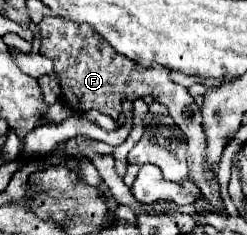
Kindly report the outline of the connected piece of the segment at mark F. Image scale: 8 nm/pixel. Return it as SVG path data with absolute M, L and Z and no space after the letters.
M44 17L40 21L40 55L54 61L54 73L60 79L62 97L66 99L68 107L76 113L84 113L90 109L98 109L106 115L116 115L122 109L122 99L138 99L142 97L142 91L150 93L156 101L164 103L170 111L170 117L176 121L176 125L184 131L188 141L188 159L190 159L190 177L198 175L202 171L202 159L204 159L204 135L202 135L202 115L200 107L194 103L194 99L188 95L188 89L182 85L176 85L170 79L170 69L162 65L154 67L142 67L140 63L134 63L132 59L126 59L124 55L118 55L108 43L102 43L94 31L82 31L76 23L70 23L62 17Z

